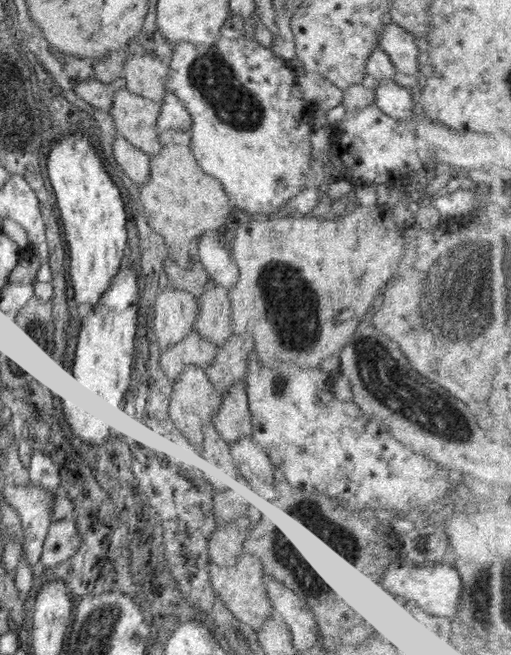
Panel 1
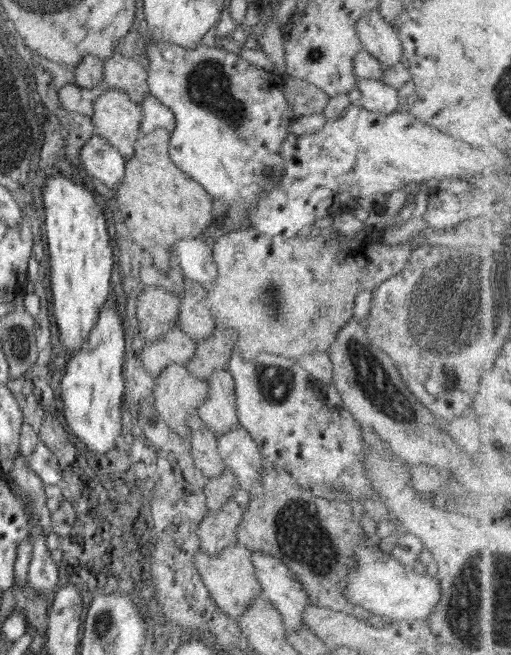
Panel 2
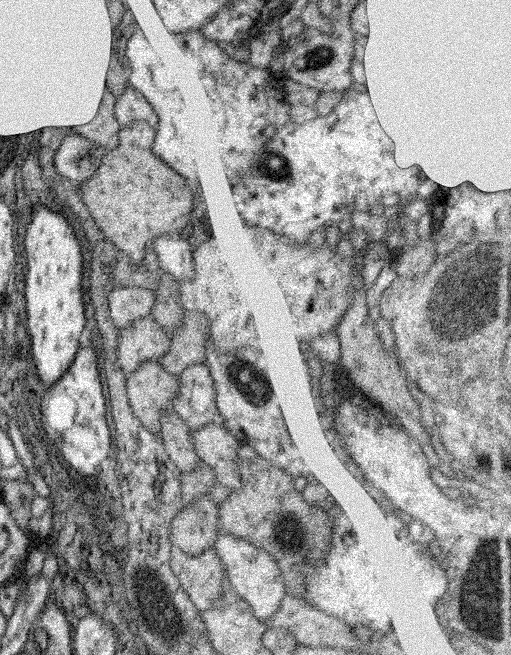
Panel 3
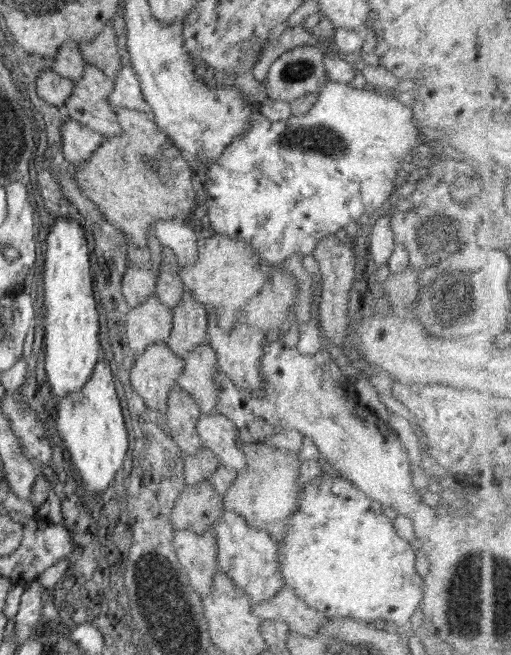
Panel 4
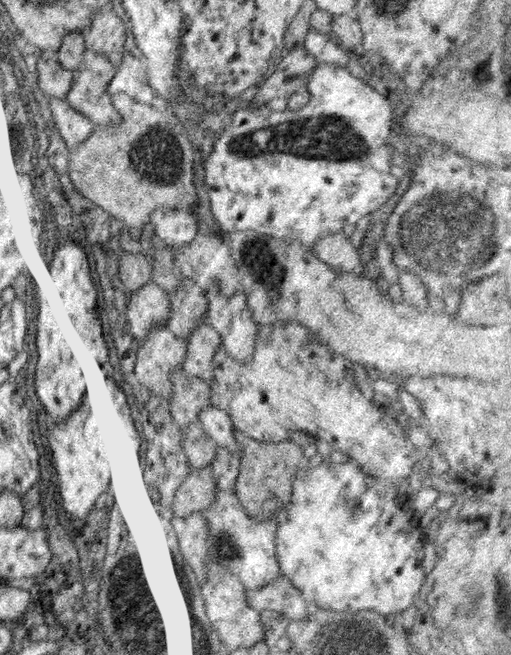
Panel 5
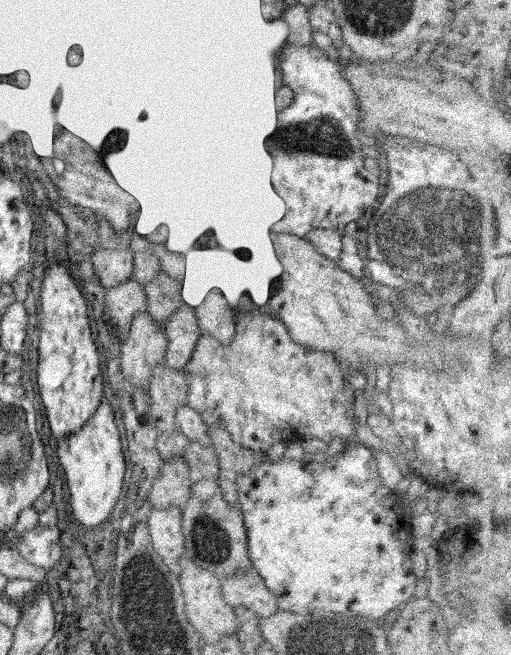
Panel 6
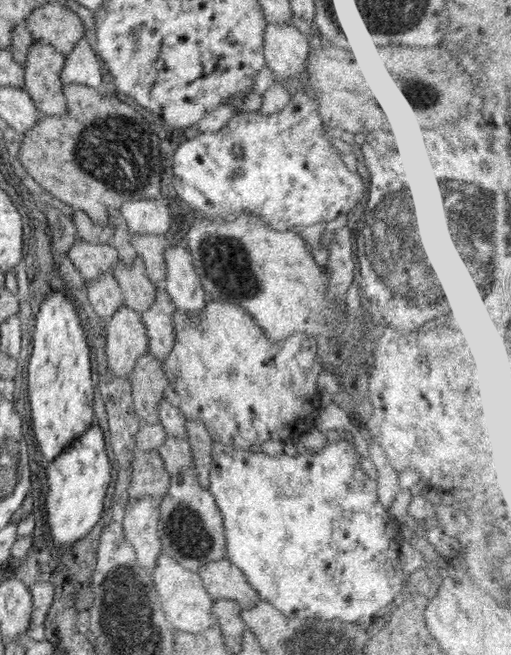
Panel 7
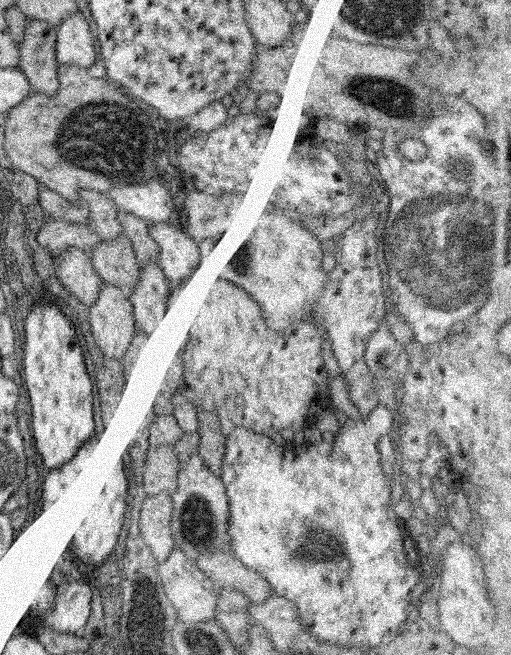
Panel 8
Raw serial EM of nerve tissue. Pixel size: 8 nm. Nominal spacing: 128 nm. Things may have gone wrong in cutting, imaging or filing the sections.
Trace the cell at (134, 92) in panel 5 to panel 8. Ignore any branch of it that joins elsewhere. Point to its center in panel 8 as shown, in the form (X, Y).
(76, 46)

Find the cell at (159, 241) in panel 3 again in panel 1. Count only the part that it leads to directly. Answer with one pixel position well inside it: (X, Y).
(222, 267)

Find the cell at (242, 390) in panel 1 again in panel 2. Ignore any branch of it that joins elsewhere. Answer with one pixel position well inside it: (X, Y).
(219, 413)

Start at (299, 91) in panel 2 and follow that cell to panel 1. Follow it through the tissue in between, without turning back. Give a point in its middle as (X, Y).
(325, 96)

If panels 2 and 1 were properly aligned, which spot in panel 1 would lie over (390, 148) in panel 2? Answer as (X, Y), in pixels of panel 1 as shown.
(399, 137)

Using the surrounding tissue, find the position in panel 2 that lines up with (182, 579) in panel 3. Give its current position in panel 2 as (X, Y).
(195, 573)

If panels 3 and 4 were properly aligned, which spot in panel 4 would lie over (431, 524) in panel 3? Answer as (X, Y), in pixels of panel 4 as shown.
(416, 531)

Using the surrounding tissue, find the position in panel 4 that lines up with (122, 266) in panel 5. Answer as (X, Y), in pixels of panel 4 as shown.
(114, 268)

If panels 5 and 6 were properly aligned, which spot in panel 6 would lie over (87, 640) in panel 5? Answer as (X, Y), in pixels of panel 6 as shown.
(107, 634)

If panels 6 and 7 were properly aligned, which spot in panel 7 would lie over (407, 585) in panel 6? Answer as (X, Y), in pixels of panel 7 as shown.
(403, 586)

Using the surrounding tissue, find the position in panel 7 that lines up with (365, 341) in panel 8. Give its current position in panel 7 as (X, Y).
(345, 342)

